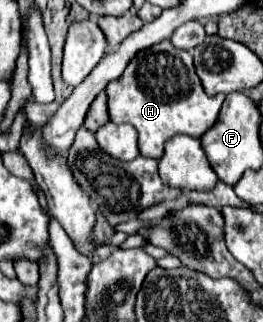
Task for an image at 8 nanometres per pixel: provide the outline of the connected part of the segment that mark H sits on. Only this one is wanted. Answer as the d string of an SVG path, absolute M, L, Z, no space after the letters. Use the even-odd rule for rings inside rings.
M159 41L159 45L155 45L151 49L143 49L143 53L137 53L127 63L127 69L123 71L123 75L119 79L111 81L105 91L107 91L107 97L109 97L109 119L113 123L133 125L139 133L141 155L151 157L151 159L159 159L163 155L163 143L177 133L201 137L215 123L219 109L221 109L221 103L225 99L223 93L209 97L203 91L201 81L195 73L195 67L193 67L193 55L189 51L183 51L183 49L175 49L171 45L171 41Z

